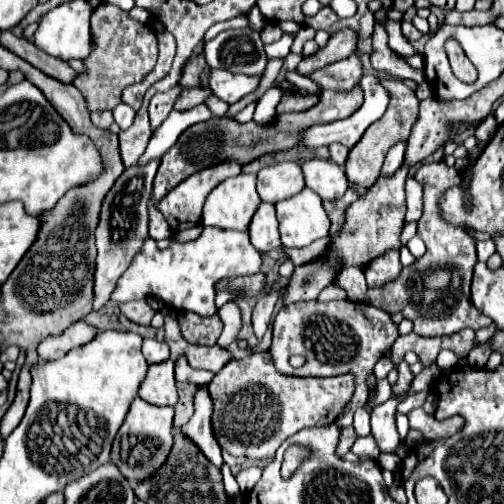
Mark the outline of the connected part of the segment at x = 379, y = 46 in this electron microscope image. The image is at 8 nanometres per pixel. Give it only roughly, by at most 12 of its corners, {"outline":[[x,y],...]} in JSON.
{"outline":[[388,10],[376,12],[372,68],[400,80],[424,82],[424,70],[412,68],[388,46],[384,22]]}

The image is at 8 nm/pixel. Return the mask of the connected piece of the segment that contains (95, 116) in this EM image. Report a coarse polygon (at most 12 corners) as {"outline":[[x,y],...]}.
{"outline":[[110,110],[92,112],[98,128],[110,128],[114,122]]}

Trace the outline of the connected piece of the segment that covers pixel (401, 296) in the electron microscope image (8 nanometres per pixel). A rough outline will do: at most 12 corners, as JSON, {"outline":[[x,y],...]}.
{"outline":[[424,164],[414,270],[368,304],[448,336],[492,322],[470,300],[476,242],[438,206],[461,175]]}

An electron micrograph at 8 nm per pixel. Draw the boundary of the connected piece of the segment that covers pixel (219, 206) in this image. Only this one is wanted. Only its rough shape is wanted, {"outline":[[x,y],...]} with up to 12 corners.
{"outline":[[254,174],[208,194],[202,226],[246,232],[260,202]]}

